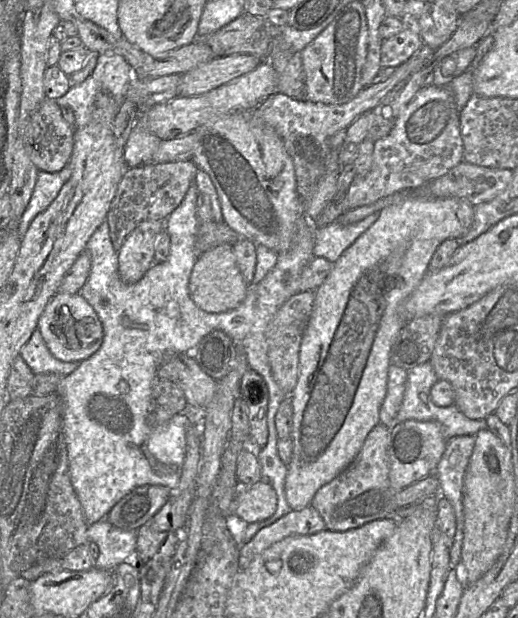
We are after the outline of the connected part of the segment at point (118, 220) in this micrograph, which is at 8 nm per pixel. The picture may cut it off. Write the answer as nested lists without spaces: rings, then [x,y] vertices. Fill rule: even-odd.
[[[191,160],[146,163],[126,168],[110,204],[106,221],[113,248],[119,252],[125,238],[143,221],[166,220],[181,204],[195,180],[197,166]]]

